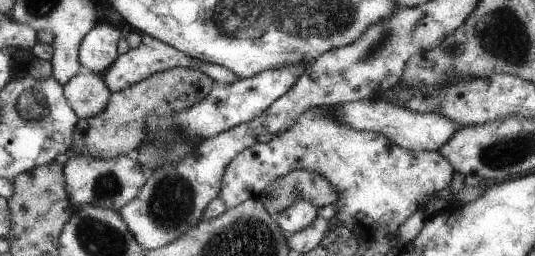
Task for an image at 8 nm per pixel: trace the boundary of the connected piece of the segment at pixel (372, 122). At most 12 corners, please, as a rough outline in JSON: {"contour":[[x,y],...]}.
{"contour":[[381,98],[334,106],[339,123],[413,152],[439,151],[461,130],[437,112]]}

